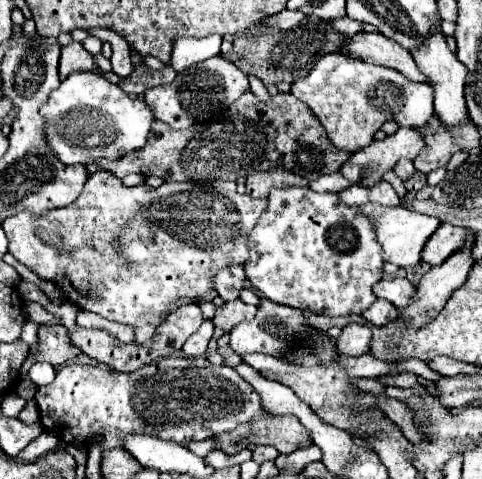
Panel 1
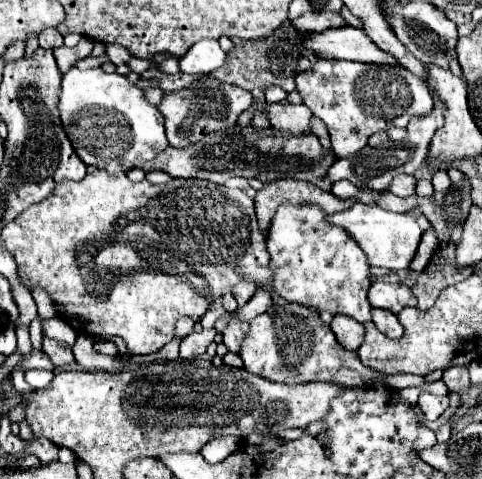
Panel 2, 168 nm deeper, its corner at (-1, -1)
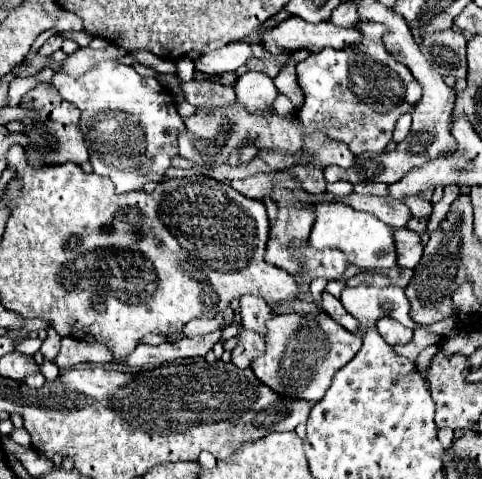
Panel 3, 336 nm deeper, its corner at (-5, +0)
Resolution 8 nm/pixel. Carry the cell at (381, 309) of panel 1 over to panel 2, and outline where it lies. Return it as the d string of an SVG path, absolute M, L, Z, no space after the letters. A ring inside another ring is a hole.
M372 309L372 321L374 321L374 325L376 325L382 333L386 333L386 337L390 337L390 339L400 339L400 337L404 335L404 329L402 329L398 317L396 317L394 313L390 313L390 311Z

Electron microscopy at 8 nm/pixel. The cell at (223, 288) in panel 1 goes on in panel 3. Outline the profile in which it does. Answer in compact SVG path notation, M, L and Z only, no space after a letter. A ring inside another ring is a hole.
M242 296L240 298L240 314L242 314L244 328L250 328L264 336L264 332L266 332L264 322L272 316L272 312L260 296Z

